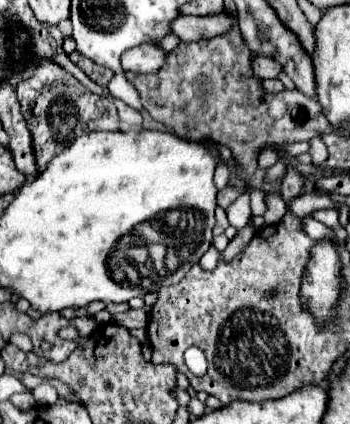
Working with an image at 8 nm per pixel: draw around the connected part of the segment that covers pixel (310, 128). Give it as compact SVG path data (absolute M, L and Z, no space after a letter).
M234 24L230 32L220 36L180 42L166 54L164 66L154 74L128 72L126 76L154 120L162 122L178 138L200 142L206 134L228 146L248 178L258 166L258 150L262 146L308 142L322 132L334 132L316 98L308 98L296 90L266 94L260 78L252 72L252 60L256 56L258 54L246 46L238 24Z

